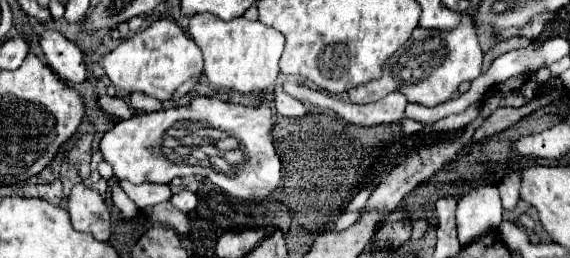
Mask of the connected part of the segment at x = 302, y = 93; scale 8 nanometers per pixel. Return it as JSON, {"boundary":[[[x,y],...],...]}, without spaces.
{"boundary":[[[285,83],[283,89],[300,101],[310,101],[310,103],[314,103],[326,111],[338,113],[348,123],[364,125],[364,127],[400,121],[404,117],[404,107],[408,103],[400,91],[392,91],[376,103],[354,105],[354,103],[346,103],[342,99],[336,99],[324,91],[312,90],[303,85]]]}

